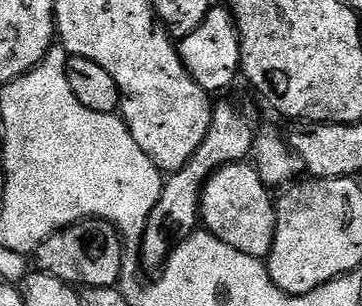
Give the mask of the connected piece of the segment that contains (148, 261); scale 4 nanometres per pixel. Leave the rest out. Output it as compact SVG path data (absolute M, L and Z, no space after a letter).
M217 101L213 106L211 127L207 127L207 139L199 143L195 155L179 171L164 178L159 203L147 219L145 233L141 237L141 264L146 270L160 270L174 248L198 232L201 221L201 191L206 181L223 167L244 162L252 154L253 141L257 138L259 124L241 105L233 101Z

